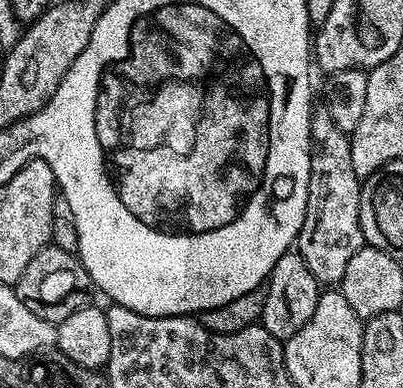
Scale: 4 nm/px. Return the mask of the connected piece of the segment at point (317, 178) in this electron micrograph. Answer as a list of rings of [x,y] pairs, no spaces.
[[[323,105],[314,106],[313,118],[309,121],[311,140],[311,177],[307,189],[307,209],[301,231],[297,234],[295,250],[307,261],[307,269],[317,278],[318,284],[340,284],[351,257],[365,243],[361,232],[359,201],[362,180],[351,165],[350,136],[341,131]]]

